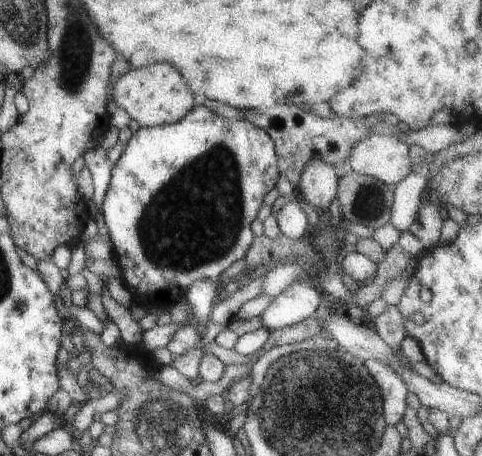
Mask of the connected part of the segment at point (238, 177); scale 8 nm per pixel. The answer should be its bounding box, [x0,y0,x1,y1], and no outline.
[101,104,280,294]

